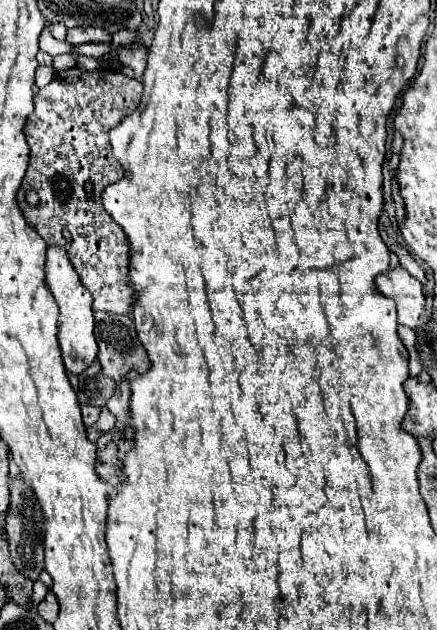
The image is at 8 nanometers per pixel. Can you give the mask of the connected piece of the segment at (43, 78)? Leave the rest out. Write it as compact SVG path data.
M39 65L37 67L37 87L43 89L45 85L49 85L55 77L55 69L53 67L47 67L47 65Z

